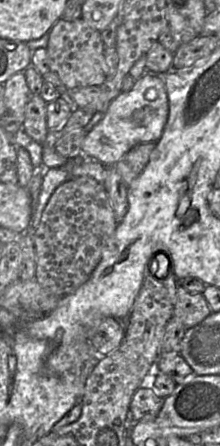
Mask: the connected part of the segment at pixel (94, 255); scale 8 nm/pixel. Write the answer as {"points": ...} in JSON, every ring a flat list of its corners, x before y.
{"points":[[69,179,62,183,50,197,34,232,37,282,60,298,74,292,100,262,116,226,104,185,89,179]]}

